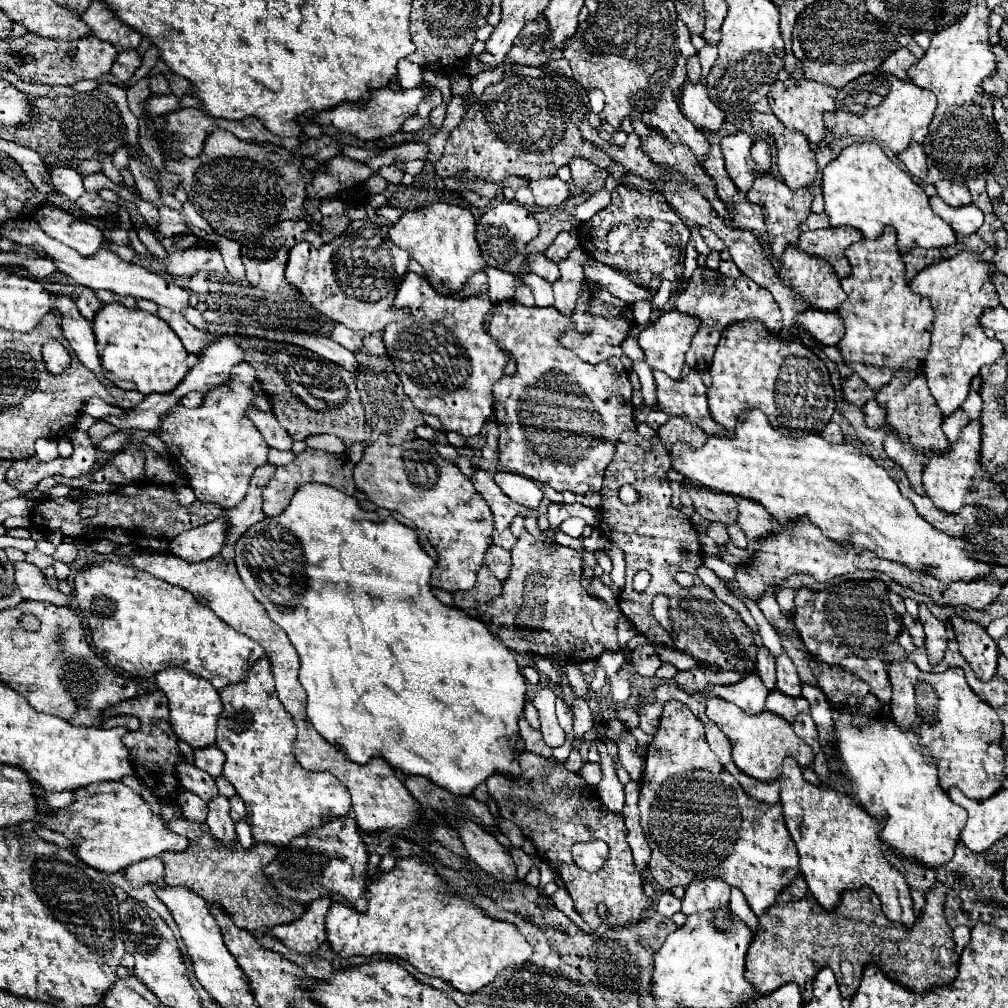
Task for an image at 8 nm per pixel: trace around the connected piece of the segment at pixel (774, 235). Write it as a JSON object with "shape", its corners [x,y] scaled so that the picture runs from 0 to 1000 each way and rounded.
{"shape":[[[757,174],[751,176],[747,186],[739,191],[743,201],[749,201],[755,205],[757,213],[759,213],[759,225],[761,225],[761,233],[763,233],[763,245],[767,249],[767,253],[771,257],[775,257],[777,249],[781,243],[791,243],[795,227],[793,223],[803,215],[805,211],[805,201],[807,201],[807,191],[803,188],[793,188],[793,189],[785,189],[783,186],[779,186],[779,182],[767,174]]]}

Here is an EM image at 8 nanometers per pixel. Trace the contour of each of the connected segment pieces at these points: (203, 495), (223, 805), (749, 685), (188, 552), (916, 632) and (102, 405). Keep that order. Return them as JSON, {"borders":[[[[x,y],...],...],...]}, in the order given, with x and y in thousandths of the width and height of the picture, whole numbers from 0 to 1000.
{"borders":[[[[227,378],[227,382],[219,382],[219,384],[209,386],[199,404],[186,406],[182,402],[176,402],[166,414],[162,414],[158,434],[168,443],[170,455],[186,471],[188,481],[197,497],[217,499],[221,505],[233,503],[235,499],[241,497],[241,491],[245,489],[247,475],[249,475],[251,467],[265,459],[267,441],[259,434],[259,430],[249,422],[249,418],[243,414],[243,406],[251,404],[251,396],[253,396],[253,390],[247,384]]],[[[215,789],[213,793],[209,793],[207,797],[207,811],[205,811],[205,818],[209,822],[209,828],[219,834],[221,838],[229,840],[235,834],[235,826],[233,826],[233,816],[227,811],[227,793]]],[[[749,668],[739,672],[739,674],[735,674],[729,680],[705,680],[703,686],[709,691],[715,691],[719,695],[729,697],[741,709],[755,707],[759,703],[759,693],[763,689],[763,686],[755,678],[753,670],[749,670]]],[[[219,513],[211,519],[205,519],[201,523],[184,527],[182,531],[176,531],[172,537],[168,537],[166,549],[178,551],[186,559],[205,557],[221,545],[223,531],[225,531],[225,517],[223,513]]],[[[898,610],[898,612],[896,612],[896,622],[898,622],[900,628],[904,630],[908,642],[914,642],[914,640],[918,638],[918,634],[916,634],[916,620],[914,620],[910,614],[906,614],[904,610]]],[[[96,394],[86,396],[82,404],[82,409],[94,416],[99,416],[106,412],[120,413],[124,411],[123,406],[107,402]]]]}

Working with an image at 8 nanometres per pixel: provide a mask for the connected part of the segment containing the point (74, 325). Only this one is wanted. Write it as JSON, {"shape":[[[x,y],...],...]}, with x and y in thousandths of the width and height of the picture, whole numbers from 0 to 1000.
{"shape":[[[55,291],[55,307],[61,311],[61,326],[64,330],[64,336],[68,338],[80,360],[94,372],[100,372],[102,366],[96,352],[92,326],[86,324],[88,318],[78,311],[72,297],[64,291]]]}

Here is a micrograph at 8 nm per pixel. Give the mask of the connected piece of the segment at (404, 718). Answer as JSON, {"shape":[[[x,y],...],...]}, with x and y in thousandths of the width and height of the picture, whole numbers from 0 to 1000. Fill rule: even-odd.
{"shape":[[[301,481],[293,487],[287,503],[279,511],[263,513],[259,519],[251,521],[237,533],[237,539],[233,539],[233,561],[245,584],[265,604],[269,616],[285,628],[297,648],[297,676],[305,686],[305,713],[316,725],[316,729],[320,729],[328,739],[336,741],[336,745],[344,747],[350,757],[364,759],[370,751],[378,751],[392,765],[400,769],[424,771],[428,777],[455,791],[467,789],[475,777],[491,767],[507,769],[509,773],[517,771],[517,743],[509,739],[509,733],[515,733],[513,715],[519,711],[521,703],[521,672],[515,666],[511,650],[481,622],[481,618],[465,612],[453,602],[441,602],[428,588],[426,574],[432,557],[418,545],[410,525],[398,521],[390,513],[378,515],[374,509],[360,507],[350,493],[328,485],[326,481]]]}

